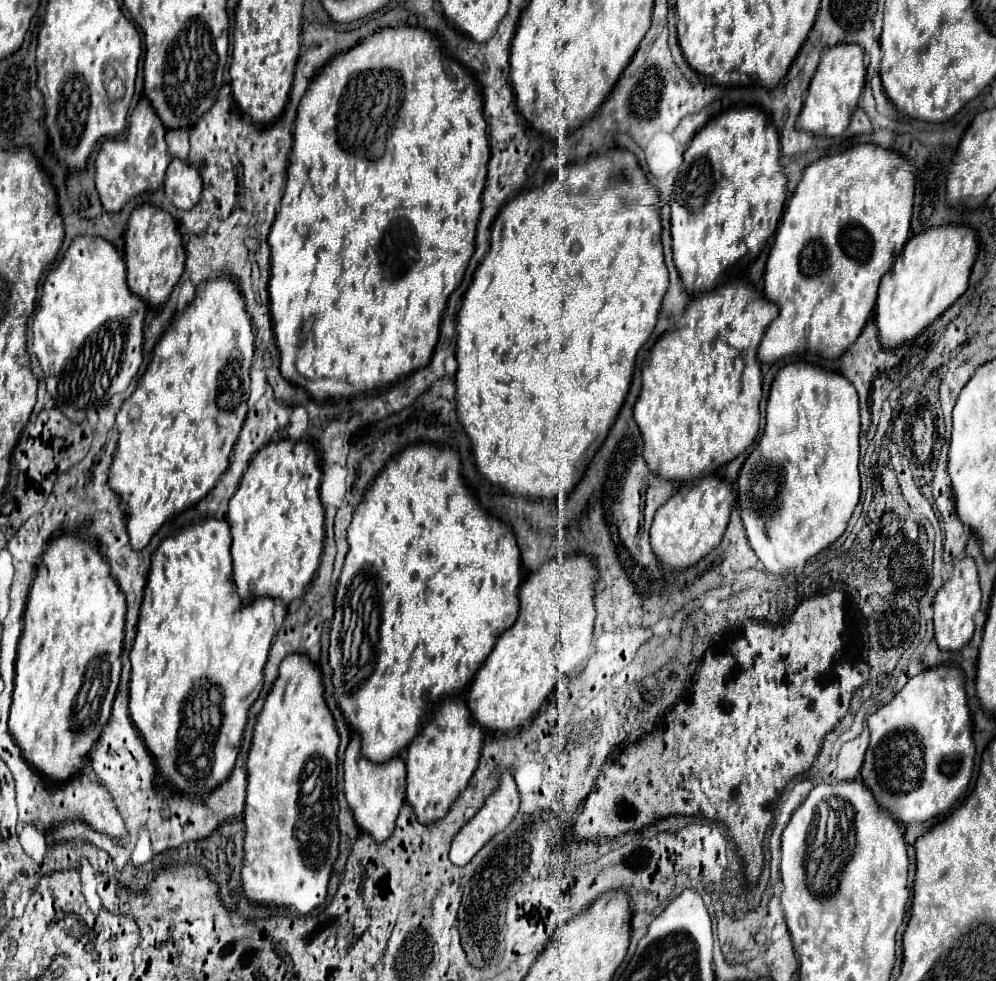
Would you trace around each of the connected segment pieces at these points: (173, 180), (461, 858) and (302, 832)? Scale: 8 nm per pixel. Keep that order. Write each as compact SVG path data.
M172 159L166 173L164 191L172 197L172 205L176 209L192 209L200 201L202 193L200 173L192 165L180 159Z
M504 773L502 779L500 779L500 787L490 795L490 799L484 803L484 807L460 829L460 833L454 837L452 841L452 849L450 849L450 861L456 863L456 865L466 865L470 863L470 859L500 831L504 831L512 819L516 817L520 809L520 799L518 799L518 789L516 789L516 783L512 779L510 773Z
M288 655L280 663L280 675L256 717L252 745L248 751L248 787L244 807L244 867L242 889L248 901L260 905L294 907L308 913L326 901L328 881L338 859L338 731L324 701L320 671L306 655Z

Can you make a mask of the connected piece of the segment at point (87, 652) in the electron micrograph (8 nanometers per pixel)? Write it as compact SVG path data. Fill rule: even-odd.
M68 533L68 535L60 535L60 537L52 539L52 541L48 543L48 547L46 547L44 555L42 555L42 563L38 565L38 573L36 573L34 585L32 585L32 589L30 589L30 597L28 597L28 605L26 605L26 613L24 613L24 631L22 631L22 637L20 637L20 643L18 643L18 657L16 657L16 679L14 679L14 695L12 695L10 721L8 721L10 733L12 733L12 737L16 739L16 743L18 743L20 751L22 751L22 755L26 757L26 761L28 761L28 763L32 763L32 765L34 765L34 767L40 771L40 775L48 777L50 781L64 783L64 779L72 779L72 775L76 775L76 771L82 771L82 769L84 769L84 765L88 763L88 753L90 753L90 751L92 751L92 747L98 743L98 739L100 739L100 733L102 733L104 725L106 725L106 723L108 723L108 719L110 719L110 709L112 709L112 703L114 703L114 695L116 695L116 689L118 689L118 683L120 683L120 669L122 669L120 655L122 655L122 641L124 641L124 617L126 617L126 599L124 599L122 591L118 589L116 581L112 579L112 575L110 575L110 567L108 567L108 563L102 559L102 555L100 555L98 547L96 547L94 543L88 543L88 541L84 541L84 539L82 539L78 533ZM76 713L78 713L78 715L84 715L84 717L96 717L96 719L92 719L92 723L90 723L90 725L84 725L84 727L74 727L74 725L72 725L72 717L76 717Z

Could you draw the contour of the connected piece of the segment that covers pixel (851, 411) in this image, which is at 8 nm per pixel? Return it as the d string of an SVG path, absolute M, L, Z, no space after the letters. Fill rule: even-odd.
M804 361L784 365L776 373L766 405L766 429L758 443L762 465L754 465L754 457L748 457L738 475L738 503L742 523L750 547L764 563L768 573L800 573L814 555L818 555L846 531L848 519L852 517L860 499L858 437L858 393L844 375L824 371L822 367ZM796 523L802 523L802 527L798 529Z

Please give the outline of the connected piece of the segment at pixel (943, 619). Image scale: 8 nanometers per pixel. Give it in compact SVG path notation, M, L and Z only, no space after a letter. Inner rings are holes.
M964 557L956 561L954 575L950 581L934 597L934 631L936 643L942 651L960 651L974 633L974 613L980 609L980 585L978 585L978 569L972 557Z

